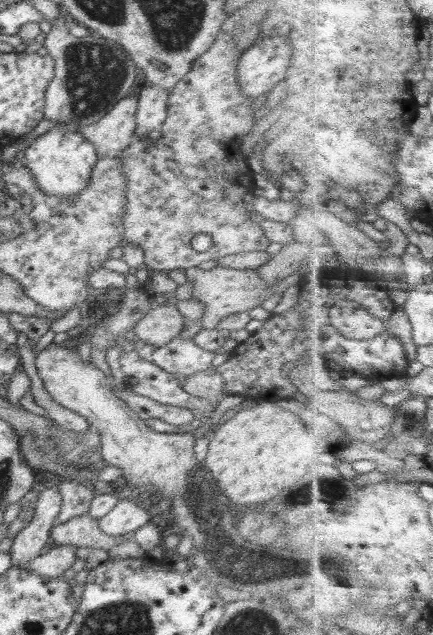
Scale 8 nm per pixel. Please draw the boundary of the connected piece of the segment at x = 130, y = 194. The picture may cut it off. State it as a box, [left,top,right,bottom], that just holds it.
[120,32,271,272]

